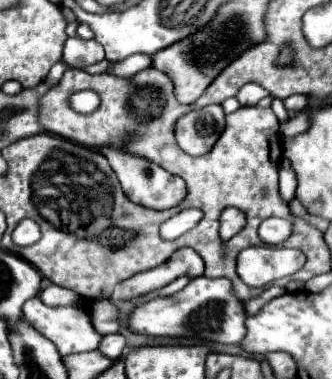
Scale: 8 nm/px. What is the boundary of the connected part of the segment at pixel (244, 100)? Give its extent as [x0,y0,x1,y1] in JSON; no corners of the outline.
[240,83,270,107]

